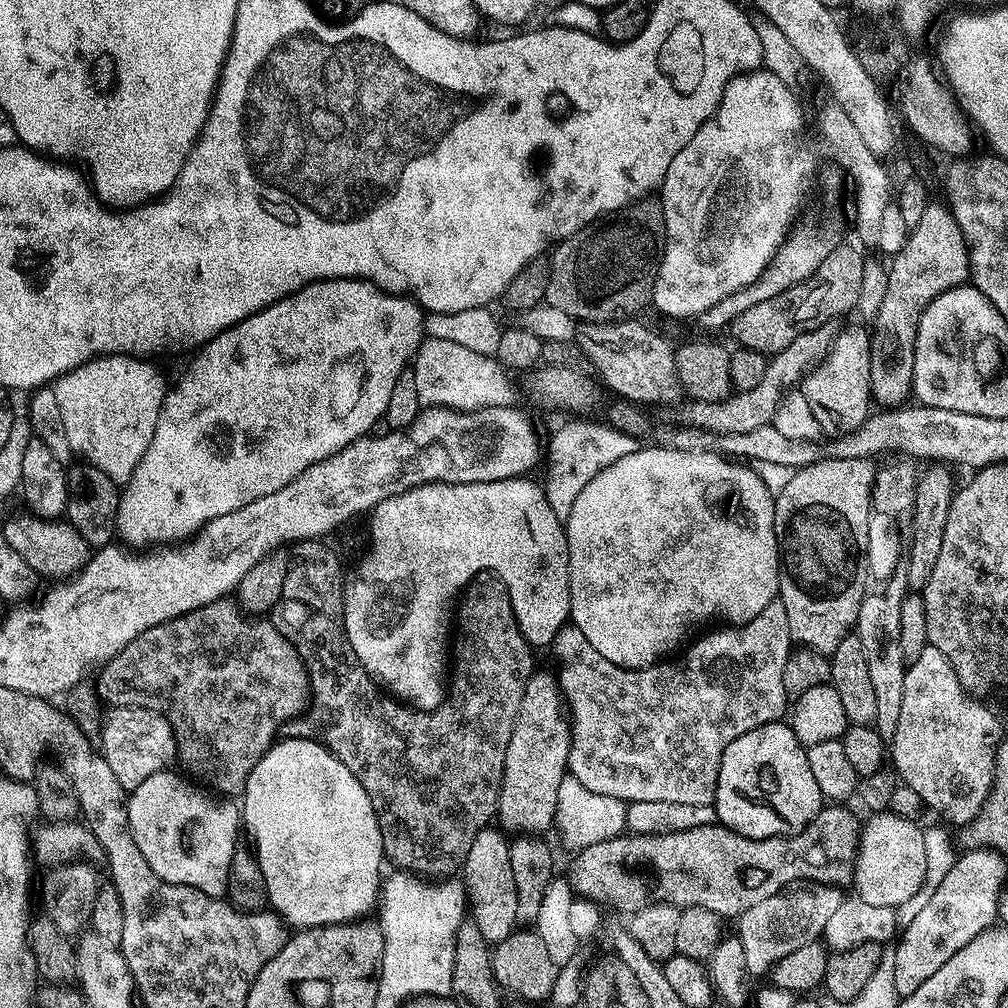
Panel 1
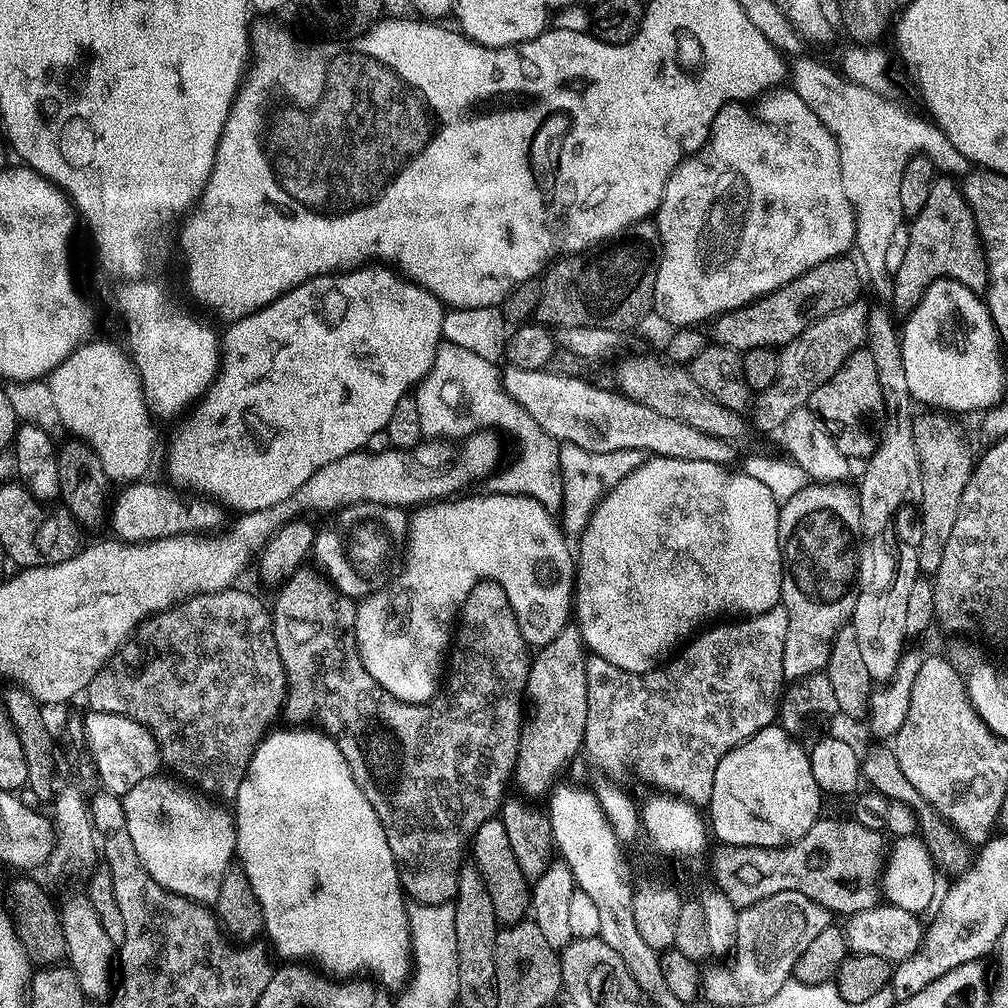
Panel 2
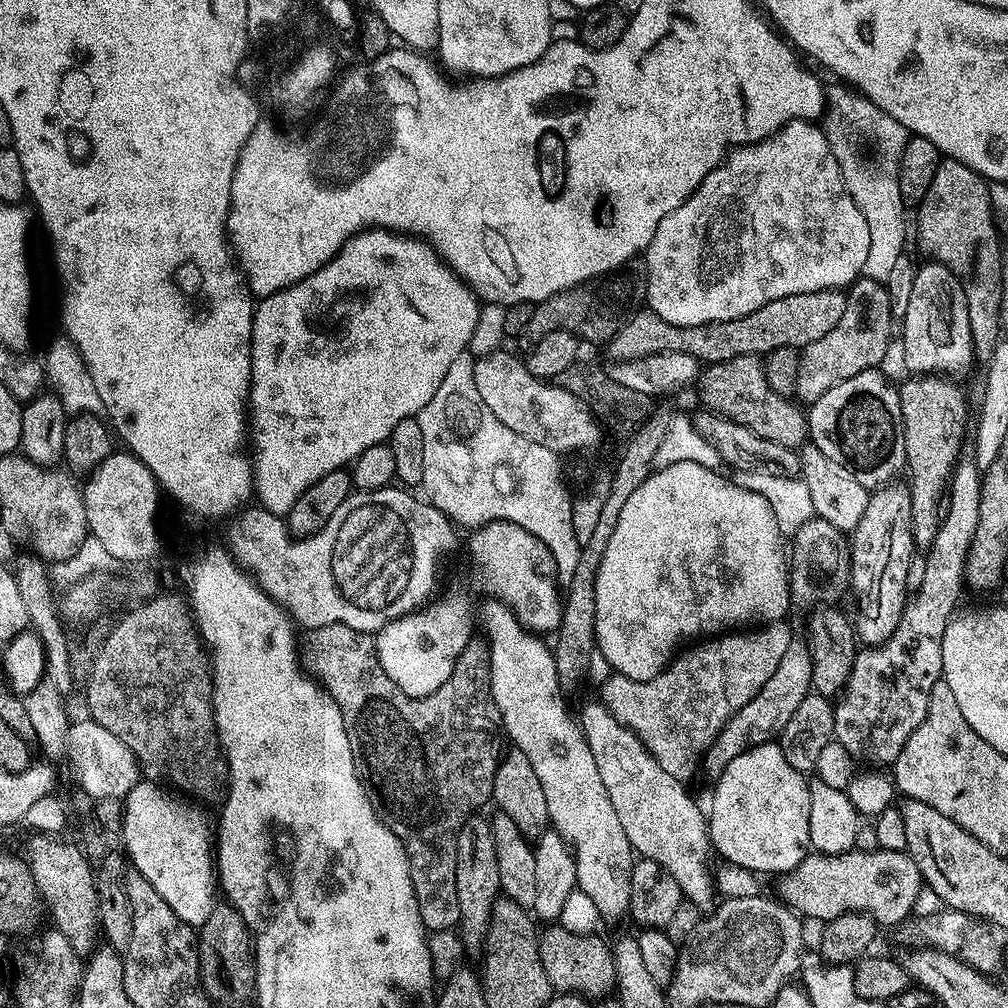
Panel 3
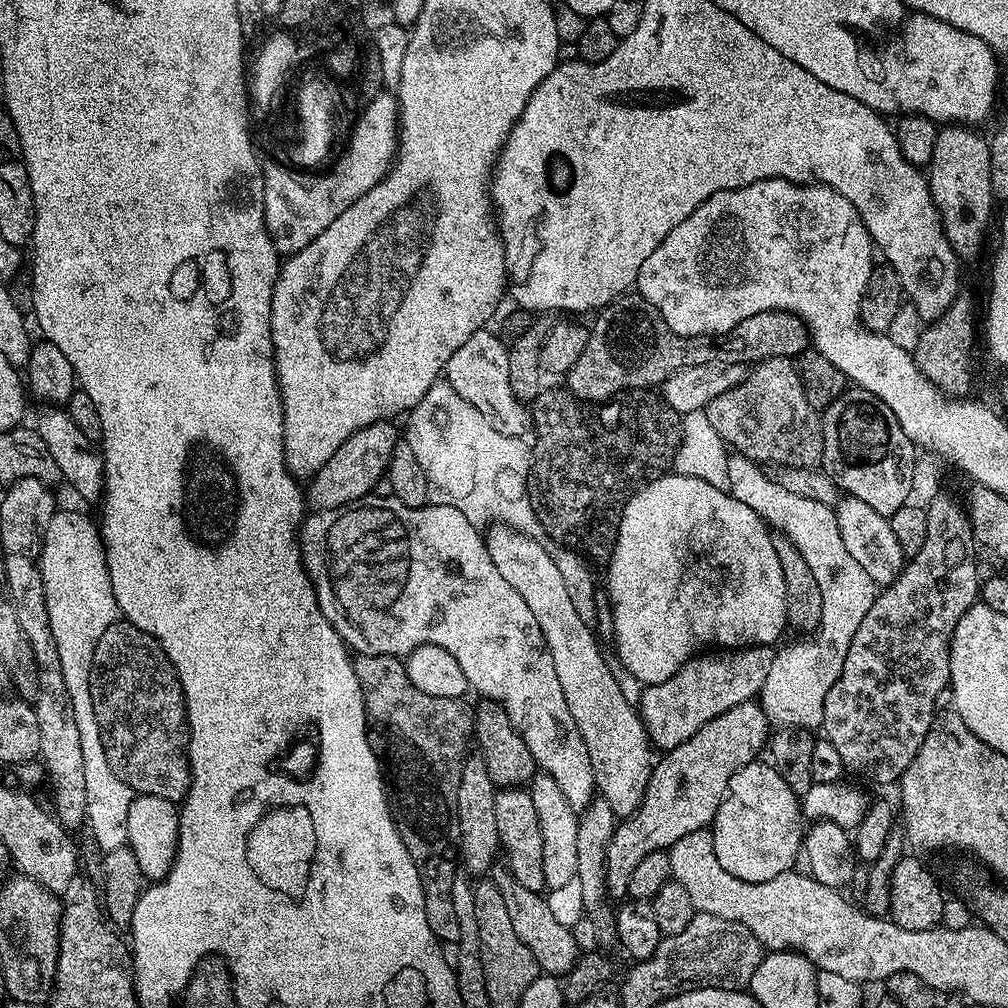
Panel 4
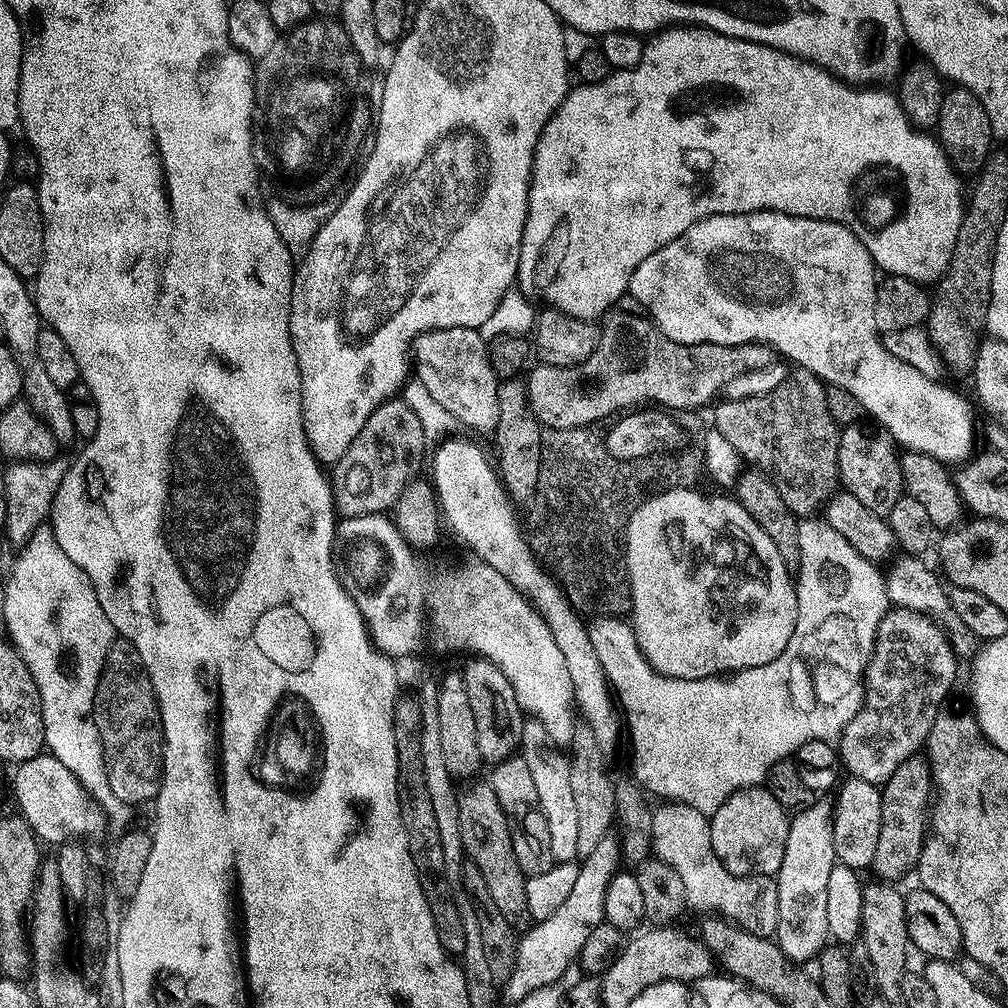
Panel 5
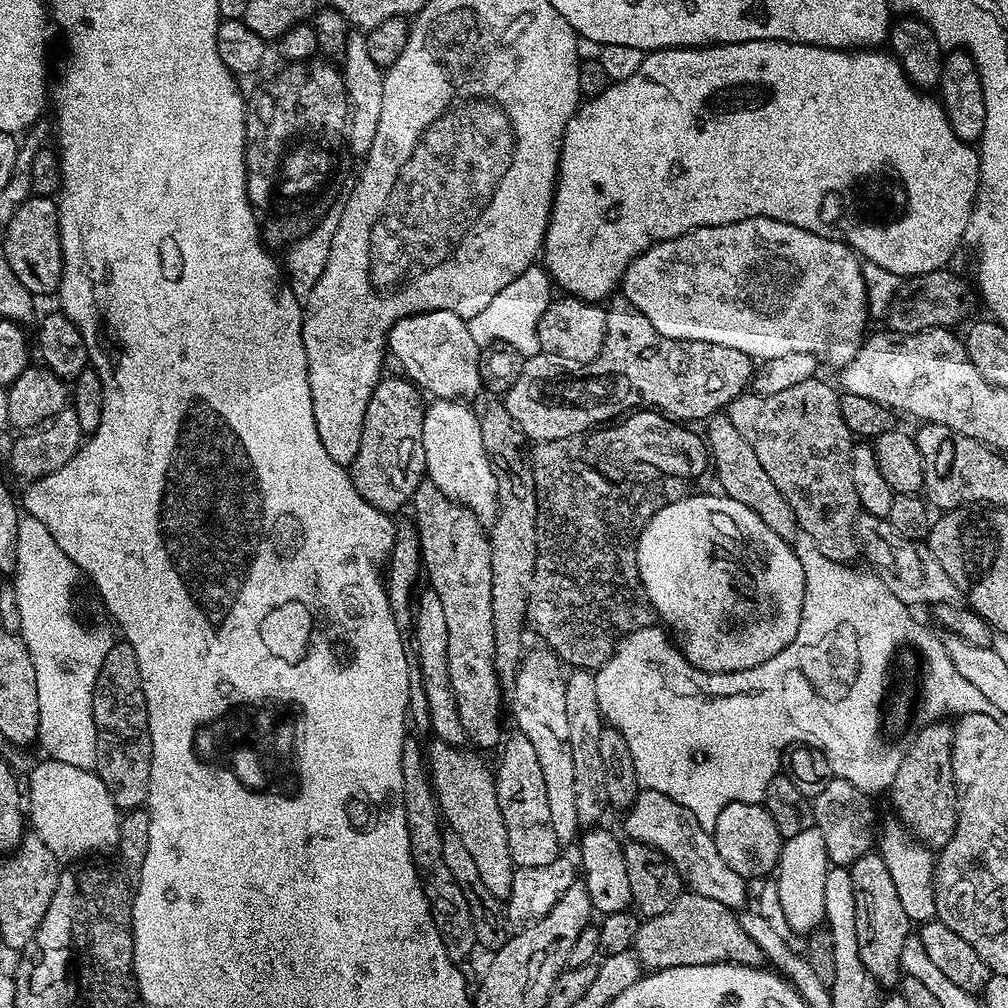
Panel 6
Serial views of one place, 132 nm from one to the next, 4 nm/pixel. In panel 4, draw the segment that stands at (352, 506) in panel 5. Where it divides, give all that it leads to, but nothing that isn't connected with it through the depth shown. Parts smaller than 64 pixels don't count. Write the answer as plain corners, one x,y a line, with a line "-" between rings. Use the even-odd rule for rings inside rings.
381,422
360,429
338,448
334,458
330,458
322,470
311,477
309,484
312,485
306,488
306,504
313,513
345,508
369,495
375,489
372,487
385,479
388,463
398,443
396,428
392,424
395,423

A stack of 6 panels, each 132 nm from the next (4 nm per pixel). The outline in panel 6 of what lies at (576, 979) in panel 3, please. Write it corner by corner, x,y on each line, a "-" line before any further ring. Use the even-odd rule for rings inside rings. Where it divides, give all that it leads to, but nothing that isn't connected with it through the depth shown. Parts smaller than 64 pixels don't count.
433,739
431,743
426,748
426,767
441,817
451,832
462,838
466,850
470,850
478,874
482,877
482,882
486,882
486,890
490,890
495,900
507,901
510,882
514,882
517,866
512,861
510,842
506,838
506,822
498,806
493,769
490,764
488,768
487,762
480,757
483,755
471,747
447,744
437,739

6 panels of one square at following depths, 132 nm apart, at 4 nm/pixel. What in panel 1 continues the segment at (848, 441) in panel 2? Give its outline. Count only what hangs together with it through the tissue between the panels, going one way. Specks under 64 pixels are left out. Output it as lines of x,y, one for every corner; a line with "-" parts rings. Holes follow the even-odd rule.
863,323
852,324
841,332
835,333
832,345
828,347
823,359
805,375
802,381
802,391
806,402
810,402
810,410
814,418
818,418
821,433
833,437
844,436
862,426
862,422
870,415
870,350
872,349
872,333

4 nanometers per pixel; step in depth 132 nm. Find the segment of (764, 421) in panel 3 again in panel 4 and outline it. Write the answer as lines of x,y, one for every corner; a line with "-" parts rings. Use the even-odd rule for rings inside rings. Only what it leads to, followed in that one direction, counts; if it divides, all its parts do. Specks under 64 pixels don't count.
770,356
759,361
748,377
738,386
726,390
726,394
718,394
714,402
704,409
710,424
718,432
727,447
733,453
748,456
764,466
782,468
815,468
824,458
824,433
822,420
817,409
809,404
806,398
804,383
800,380
795,363
787,356

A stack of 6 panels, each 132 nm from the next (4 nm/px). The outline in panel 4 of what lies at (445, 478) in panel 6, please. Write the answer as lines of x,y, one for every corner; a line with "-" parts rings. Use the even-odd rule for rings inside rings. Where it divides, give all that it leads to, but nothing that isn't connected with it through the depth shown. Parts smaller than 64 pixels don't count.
489,527
486,539
490,558
494,558
494,566
498,566
498,574
502,574
502,578
518,590
522,602
530,606
530,614
534,614
538,630
542,630
550,658
554,658
554,671
558,673
562,694
566,694
566,706
570,706
570,714
574,714
574,722
586,742
599,795
610,802
610,810
614,810
616,817
633,816
640,808
654,767
653,749
639,711
633,701
622,694
609,661
604,661
588,629
589,621
574,610
566,582
562,582
562,574
558,574
558,566
554,566
552,561
553,555
532,537
524,536
513,528

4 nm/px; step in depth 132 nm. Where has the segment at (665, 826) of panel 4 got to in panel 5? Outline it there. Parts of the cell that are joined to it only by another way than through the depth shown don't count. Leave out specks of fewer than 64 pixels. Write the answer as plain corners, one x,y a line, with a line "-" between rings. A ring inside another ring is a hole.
609,838
598,842
598,846
579,861
578,879
562,906
558,906
550,918
535,921
531,925
533,928
519,937
514,970
502,984
502,996
508,999
509,1005
513,1006
539,987
554,983
568,966
579,961
582,946
586,938
590,938
594,926
605,923
606,886
610,886
622,864
622,848
614,840

